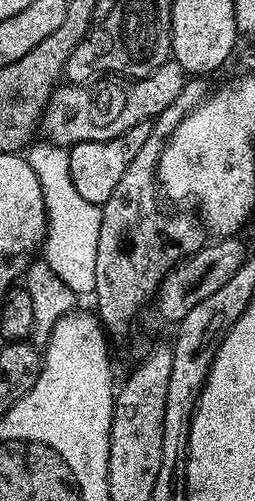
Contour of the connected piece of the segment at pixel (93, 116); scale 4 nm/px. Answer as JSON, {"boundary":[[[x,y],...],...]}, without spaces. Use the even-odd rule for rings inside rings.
{"boundary":[[[174,60],[164,62],[152,74],[135,80],[93,80],[87,84],[61,84],[50,96],[40,118],[43,137],[54,145],[71,148],[83,142],[117,138],[134,124],[155,120],[182,92],[186,72]]]}

